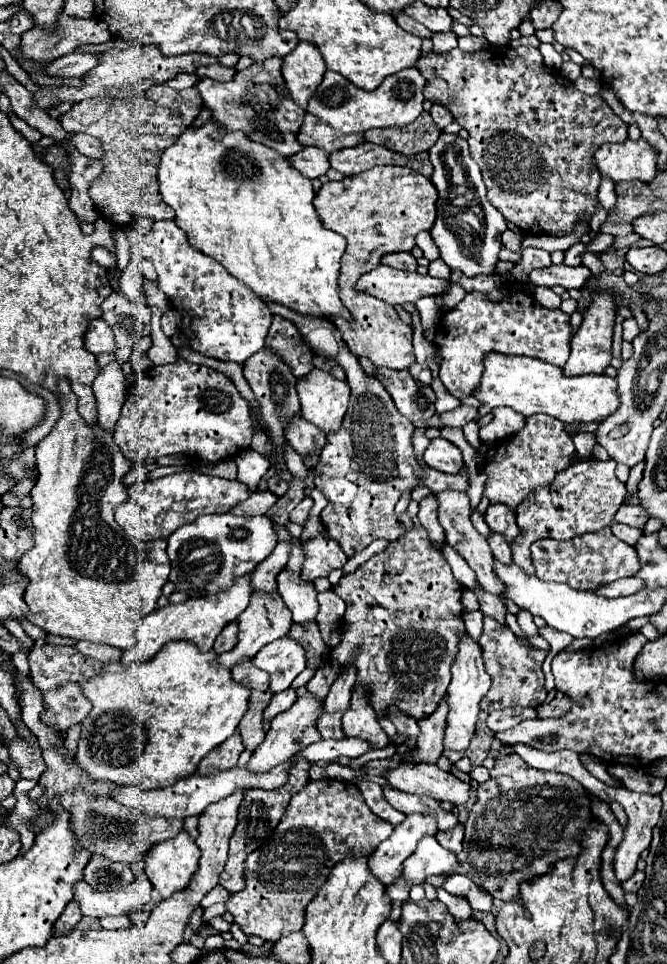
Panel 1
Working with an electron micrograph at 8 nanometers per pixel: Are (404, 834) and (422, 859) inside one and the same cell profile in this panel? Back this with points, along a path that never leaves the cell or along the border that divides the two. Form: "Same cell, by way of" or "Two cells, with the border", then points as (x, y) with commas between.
Two cells, with the border (386, 887), (393, 885), (395, 880), (402, 876), (406, 859), (409, 859), (410, 855), (414, 854), (419, 840), (426, 835), (435, 835)

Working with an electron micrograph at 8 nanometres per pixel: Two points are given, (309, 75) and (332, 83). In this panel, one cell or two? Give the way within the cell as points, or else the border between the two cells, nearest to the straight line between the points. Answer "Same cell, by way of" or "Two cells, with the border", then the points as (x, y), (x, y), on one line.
Two cells, with the border (306, 111), (310, 99), (314, 96), (327, 70)

